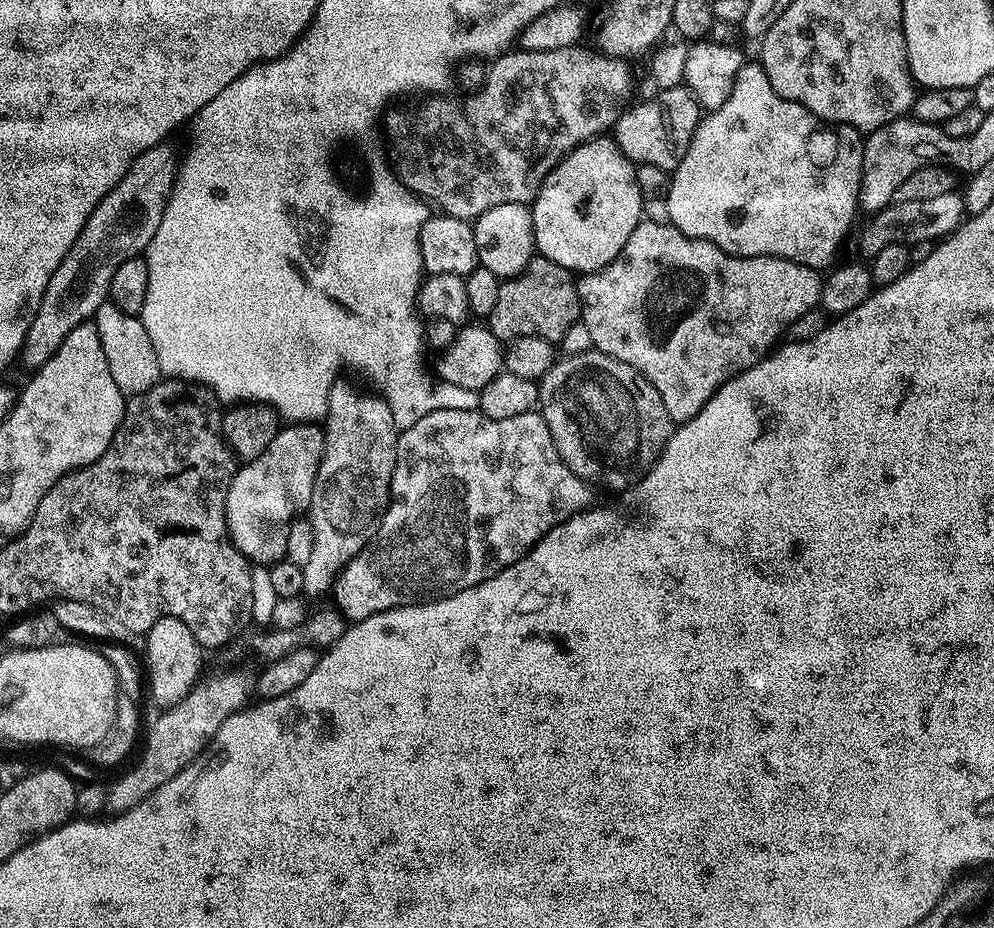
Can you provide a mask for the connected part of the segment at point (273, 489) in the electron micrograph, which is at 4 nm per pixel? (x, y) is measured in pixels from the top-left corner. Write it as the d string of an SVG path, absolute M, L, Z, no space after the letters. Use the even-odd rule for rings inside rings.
M319 423L294 424L281 427L274 442L258 454L258 458L241 463L226 494L224 513L228 537L240 553L260 566L271 566L287 557L289 524L297 515L296 503L311 497L316 468L324 449L324 433Z

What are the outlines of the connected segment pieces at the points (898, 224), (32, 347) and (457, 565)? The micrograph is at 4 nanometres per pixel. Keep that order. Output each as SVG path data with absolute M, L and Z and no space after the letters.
M954 190L934 199L895 201L868 218L860 232L860 250L866 258L871 258L894 244L911 246L922 241L936 242L956 231L965 216L964 197Z
M165 142L156 144L150 150L146 150L126 170L126 174L118 182L118 186L111 188L98 202L98 206L90 214L82 234L70 246L66 258L54 270L46 290L42 294L42 302L34 322L24 339L24 346L20 350L19 359L24 360L28 370L39 370L41 366L51 358L66 342L66 334L74 330L74 326L89 323L95 317L98 309L108 300L108 291L110 290L110 278L114 278L114 270L122 266L130 258L141 255L147 249L150 238L154 238L154 230L158 230L158 222L162 222L162 214L169 193L172 192L172 183L176 181L176 169L178 167L178 152L171 148L171 143Z
M434 410L414 426L403 429L396 438L396 461L394 474L390 482L390 499L388 507L381 516L378 527L369 543L340 571L334 585L335 607L343 612L349 621L367 620L373 614L379 614L391 608L401 608L411 604L423 604L433 600L441 600L444 596L453 596L470 586L478 586L478 582L486 582L494 574L506 570L514 562L522 559L530 548L533 548L554 526L566 522L572 516L583 512L593 503L593 485L579 477L574 470L559 456L555 449L554 439L539 411L518 414L518 418L490 418L479 410Z

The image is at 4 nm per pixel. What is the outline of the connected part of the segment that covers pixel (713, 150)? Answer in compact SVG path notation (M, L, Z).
M746 62L740 68L739 74L737 74L736 80L732 84L730 94L726 98L726 102L722 102L722 106L720 108L711 109L711 111L709 111L707 115L701 119L700 123L696 125L695 132L691 133L689 140L692 141L689 142L688 149L686 149L685 152L683 149L682 155L679 157L678 163L670 176L670 198L668 201L670 202L670 223L672 227L676 228L682 234L693 236L696 240L708 240L714 246L718 246L721 250L723 250L723 252L729 252L732 256L777 256L778 258L793 260L799 264L805 264L806 266L810 266L811 268L817 270L827 269L829 265L833 263L831 260L835 258L836 251L839 250L840 243L844 240L844 235L846 235L852 228L852 219L855 218L856 212L858 213L858 205L860 202L860 171L862 170L864 140L862 139L862 134L857 128L851 128L848 124L838 124L833 126L823 120L819 120L814 113L810 110L806 110L798 102L788 101L786 98L782 98L770 86L770 78L766 78L762 65L758 62Z

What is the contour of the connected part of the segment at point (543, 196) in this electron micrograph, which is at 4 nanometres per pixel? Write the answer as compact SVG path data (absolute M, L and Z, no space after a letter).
M607 135L587 140L558 161L530 205L536 252L550 258L550 262L558 262L558 266L566 266L573 274L596 272L602 266L614 262L622 246L626 246L626 238L634 234L644 214L642 194L638 194L636 169L637 165L628 160L626 154L622 154L615 139Z

